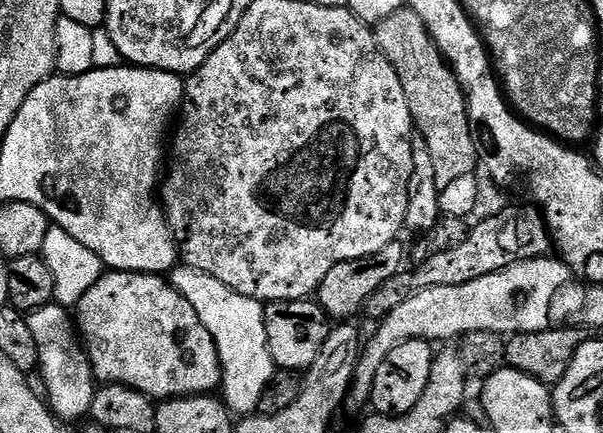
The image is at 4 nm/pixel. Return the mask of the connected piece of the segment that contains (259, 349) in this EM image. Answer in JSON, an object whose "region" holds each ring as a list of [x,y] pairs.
{"region":[[[184,263],[172,270],[171,284],[185,296],[191,307],[195,307],[195,315],[199,315],[203,327],[207,327],[211,335],[221,364],[219,393],[225,406],[234,415],[256,414],[259,399],[263,399],[263,387],[271,383],[275,372],[273,356],[267,347],[265,305],[247,295],[239,295],[239,291],[227,287],[227,283],[219,283],[219,279],[190,269]]]}

